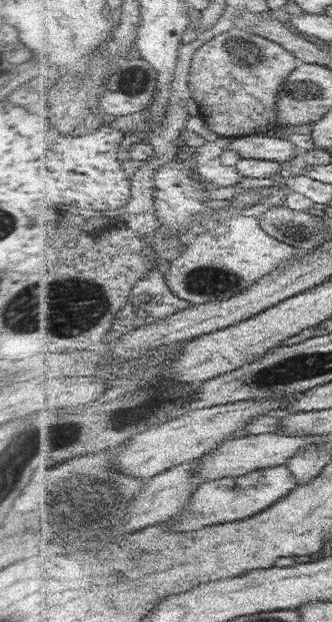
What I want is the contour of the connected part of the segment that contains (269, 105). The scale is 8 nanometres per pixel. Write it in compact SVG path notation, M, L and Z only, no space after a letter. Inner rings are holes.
M226 32L226 34L218 35L214 37L210 42L202 45L195 53L195 56L192 60L192 69L191 69L191 78L189 81L189 86L191 92L193 93L193 98L196 99L200 106L200 114L202 118L206 121L207 124L210 125L210 129L215 131L220 137L228 137L232 138L240 138L241 136L248 136L249 134L260 134L263 132L268 132L268 130L274 130L276 126L281 125L280 113L279 113L279 100L281 99L281 92L284 85L286 85L286 81L292 77L293 72L299 67L301 61L297 58L292 51L289 51L287 48L284 48L278 42L274 42L274 40L268 40L268 38L262 38L260 34L234 34L234 36L230 36L232 38L232 52L230 52L230 48L226 48L226 44L228 44L228 38L230 36L230 32ZM252 54L256 54L258 56L258 60L254 62L254 64L258 64L258 62L262 62L260 66L250 66L250 62L252 62Z

